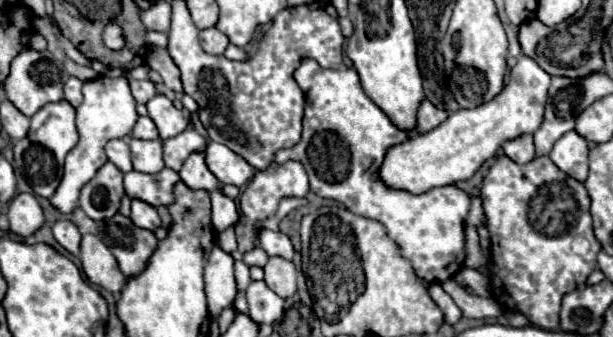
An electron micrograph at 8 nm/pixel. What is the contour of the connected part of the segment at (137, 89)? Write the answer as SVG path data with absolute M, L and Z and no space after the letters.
M129 80L129 84L131 84L131 94L139 104L145 104L157 94L155 84L151 80Z

